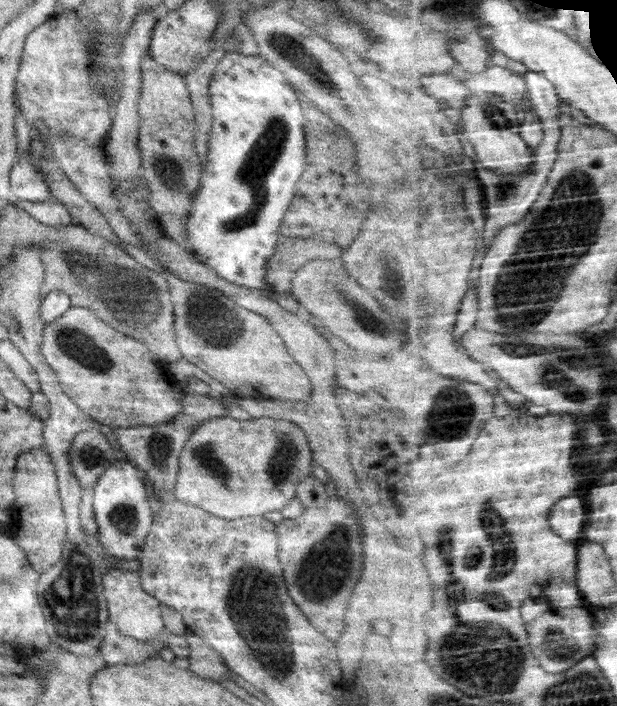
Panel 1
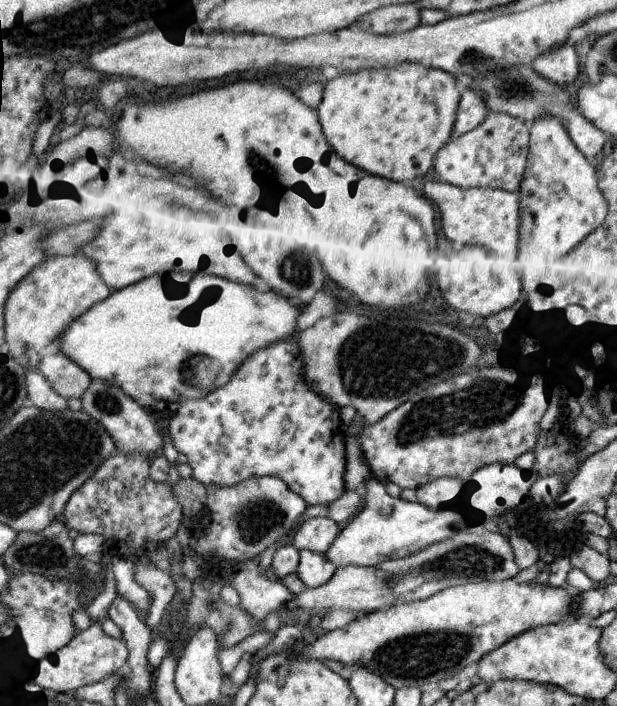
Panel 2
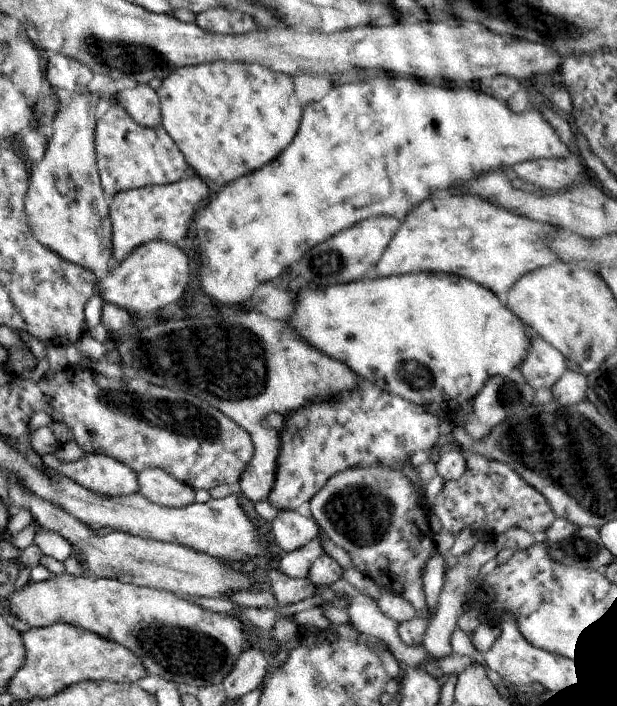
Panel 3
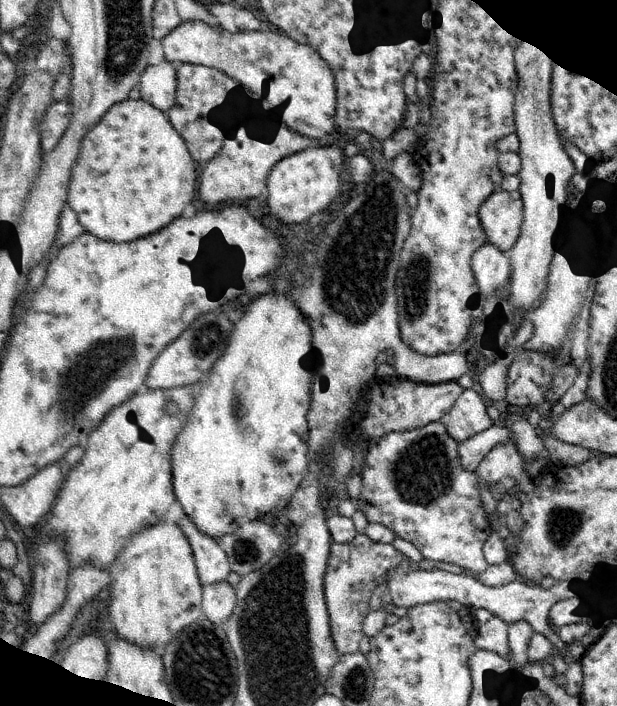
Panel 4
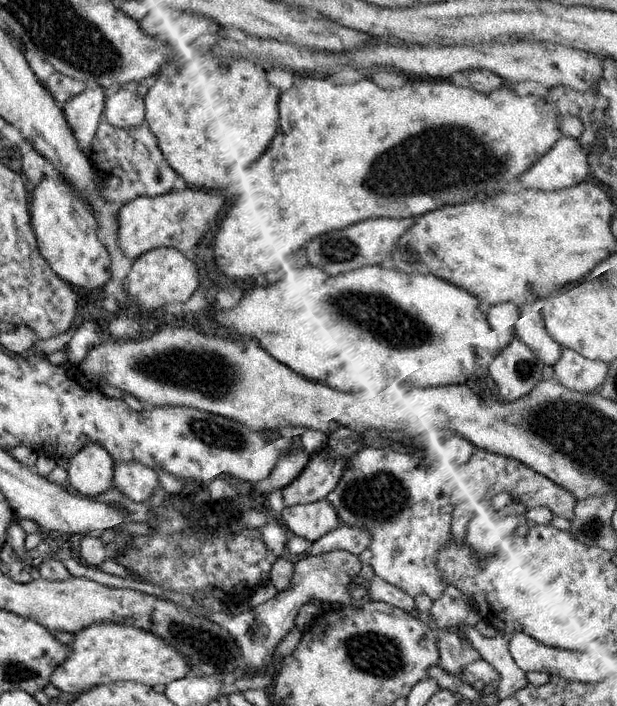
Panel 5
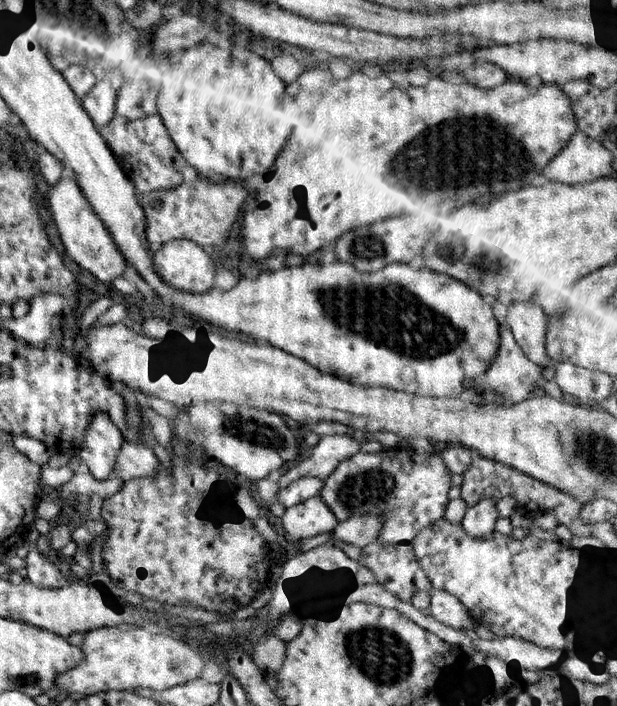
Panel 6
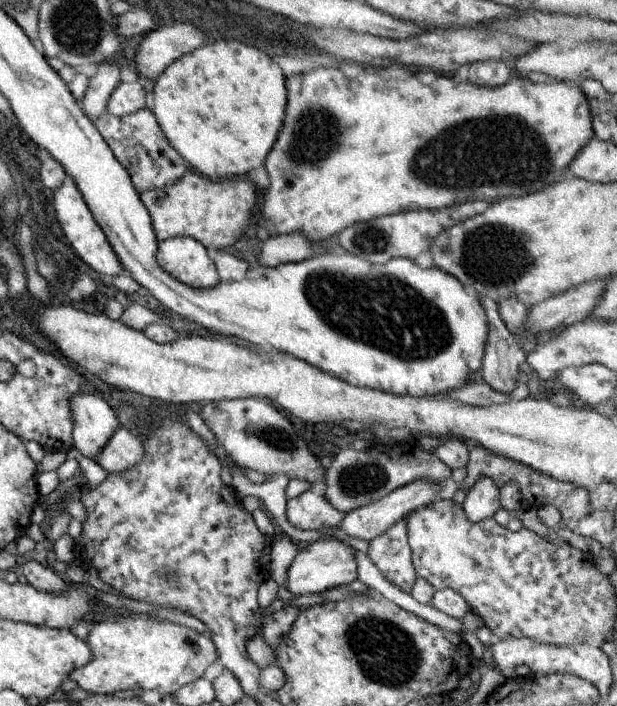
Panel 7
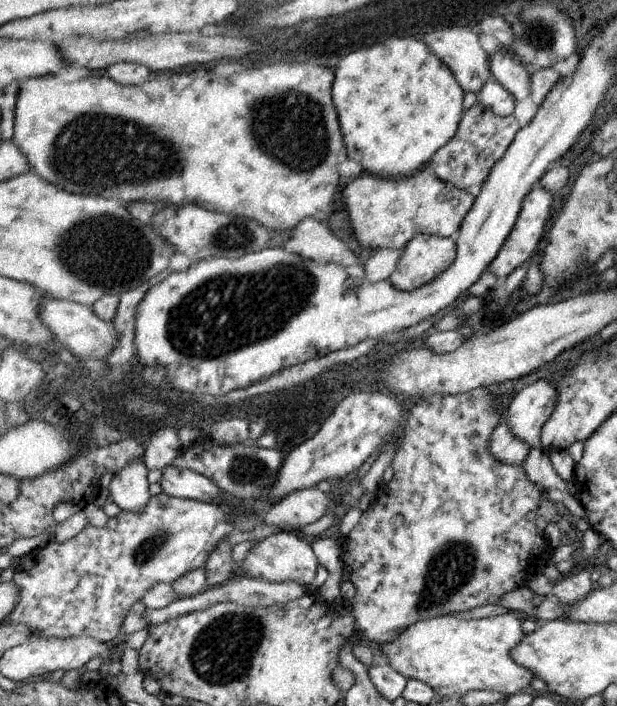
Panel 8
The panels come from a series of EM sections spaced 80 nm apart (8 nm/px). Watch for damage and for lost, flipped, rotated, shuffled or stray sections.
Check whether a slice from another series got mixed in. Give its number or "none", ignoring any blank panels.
1

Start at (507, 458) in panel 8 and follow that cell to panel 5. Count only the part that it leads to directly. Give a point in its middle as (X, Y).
(138, 482)

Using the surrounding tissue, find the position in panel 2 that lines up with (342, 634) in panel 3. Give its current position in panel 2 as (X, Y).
(268, 633)

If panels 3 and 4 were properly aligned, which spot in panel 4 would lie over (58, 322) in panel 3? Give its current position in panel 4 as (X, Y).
(391, 115)

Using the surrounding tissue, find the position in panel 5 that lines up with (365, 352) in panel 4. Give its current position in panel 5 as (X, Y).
(275, 414)

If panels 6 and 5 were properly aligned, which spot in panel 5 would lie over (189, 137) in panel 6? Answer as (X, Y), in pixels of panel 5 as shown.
(177, 145)

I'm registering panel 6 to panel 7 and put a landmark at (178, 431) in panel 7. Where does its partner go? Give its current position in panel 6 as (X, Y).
(183, 433)

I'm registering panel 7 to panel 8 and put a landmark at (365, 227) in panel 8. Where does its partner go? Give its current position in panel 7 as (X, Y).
(251, 227)

